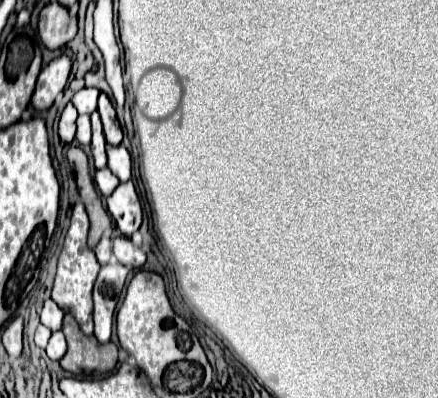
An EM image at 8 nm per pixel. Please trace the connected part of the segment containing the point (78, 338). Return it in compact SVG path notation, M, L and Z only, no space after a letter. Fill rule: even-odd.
M71 315L63 319L63 333L67 337L67 353L61 359L61 367L69 373L79 375L81 371L89 373L107 373L117 365L117 347L107 343L105 347L95 339L83 335L77 321Z

